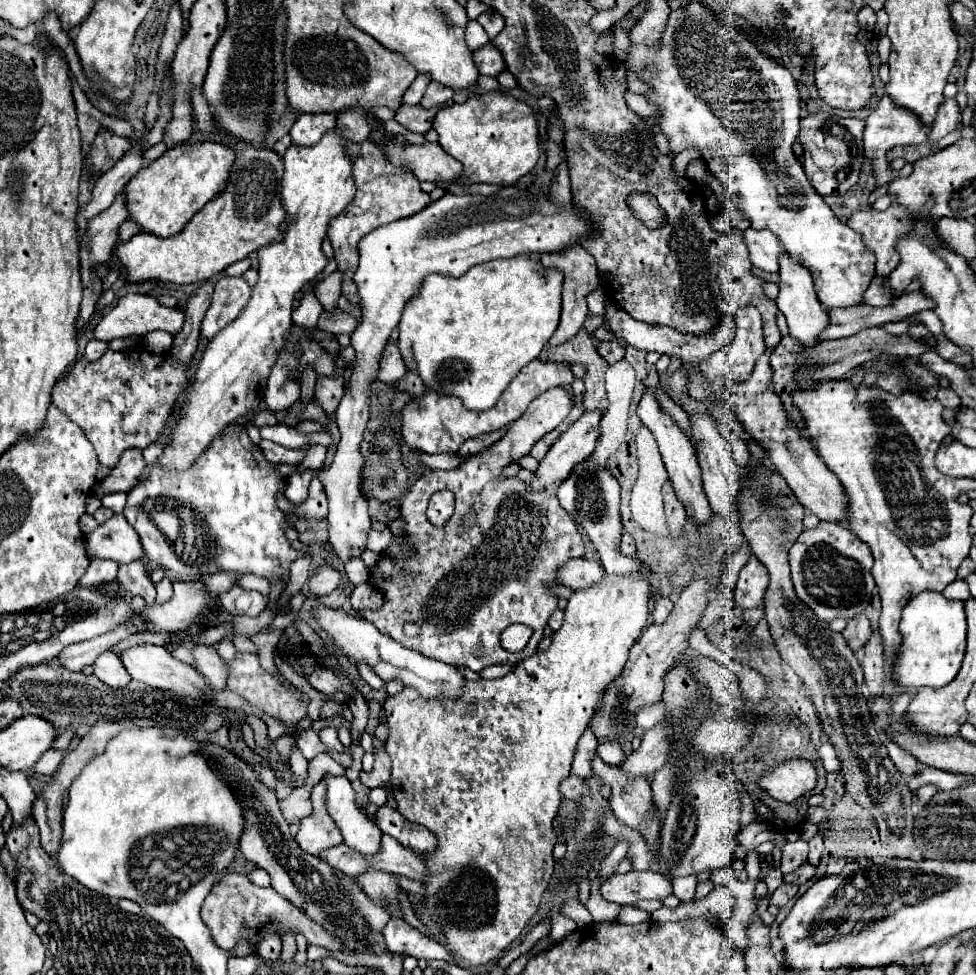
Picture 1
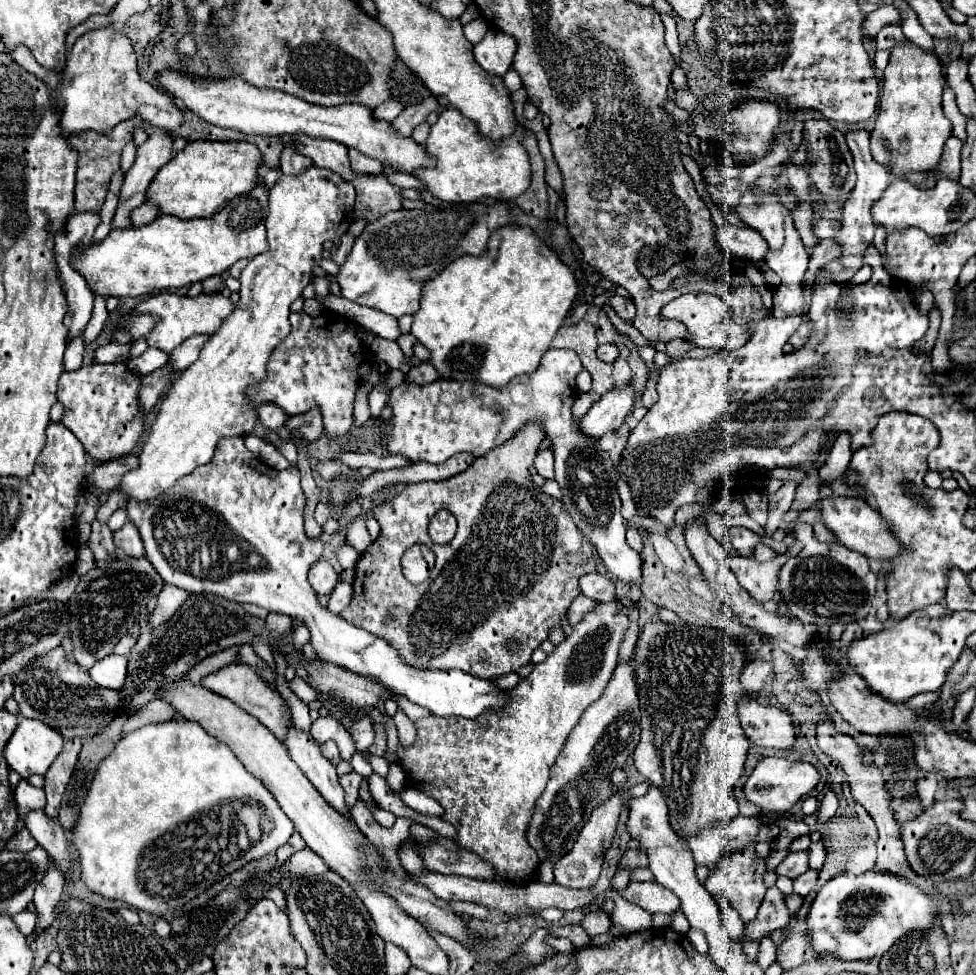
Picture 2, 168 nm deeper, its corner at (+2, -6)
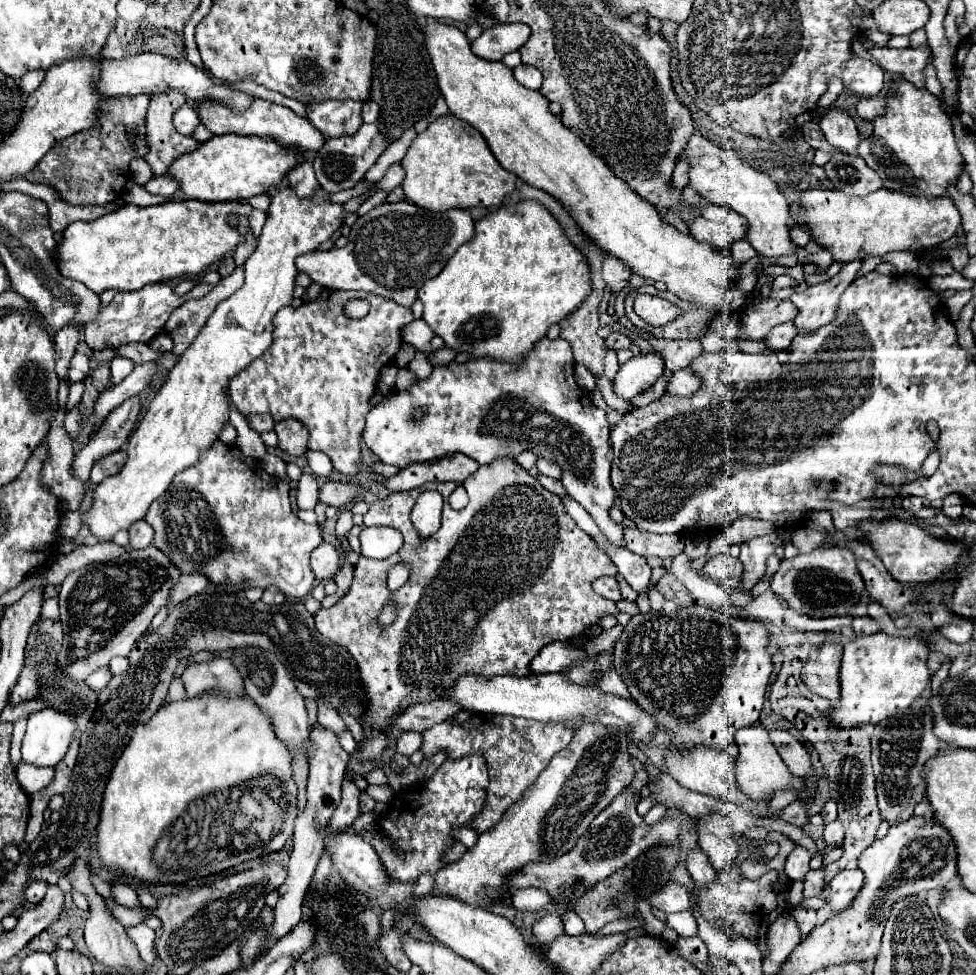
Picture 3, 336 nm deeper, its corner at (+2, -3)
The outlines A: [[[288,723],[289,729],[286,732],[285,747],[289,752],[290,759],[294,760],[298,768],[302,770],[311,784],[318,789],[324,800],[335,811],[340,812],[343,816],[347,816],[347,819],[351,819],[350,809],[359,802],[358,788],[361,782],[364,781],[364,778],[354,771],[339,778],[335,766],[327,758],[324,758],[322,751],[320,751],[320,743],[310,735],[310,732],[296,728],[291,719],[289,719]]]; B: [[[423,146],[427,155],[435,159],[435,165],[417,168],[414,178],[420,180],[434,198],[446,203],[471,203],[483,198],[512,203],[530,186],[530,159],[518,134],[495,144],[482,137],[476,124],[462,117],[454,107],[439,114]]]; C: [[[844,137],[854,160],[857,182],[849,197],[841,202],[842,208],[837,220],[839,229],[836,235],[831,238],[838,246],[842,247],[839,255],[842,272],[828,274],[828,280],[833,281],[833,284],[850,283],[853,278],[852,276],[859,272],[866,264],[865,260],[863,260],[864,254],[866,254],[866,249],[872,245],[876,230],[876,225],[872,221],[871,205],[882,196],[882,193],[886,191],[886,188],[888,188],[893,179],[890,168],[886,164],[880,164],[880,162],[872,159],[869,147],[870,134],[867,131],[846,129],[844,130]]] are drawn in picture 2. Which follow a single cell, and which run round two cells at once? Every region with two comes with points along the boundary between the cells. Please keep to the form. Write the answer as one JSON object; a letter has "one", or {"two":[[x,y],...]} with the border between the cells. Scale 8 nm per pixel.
{"A":{"two":[[339,778],[338,781],[343,790],[344,801],[349,809]]},"B":"one","C":"one"}

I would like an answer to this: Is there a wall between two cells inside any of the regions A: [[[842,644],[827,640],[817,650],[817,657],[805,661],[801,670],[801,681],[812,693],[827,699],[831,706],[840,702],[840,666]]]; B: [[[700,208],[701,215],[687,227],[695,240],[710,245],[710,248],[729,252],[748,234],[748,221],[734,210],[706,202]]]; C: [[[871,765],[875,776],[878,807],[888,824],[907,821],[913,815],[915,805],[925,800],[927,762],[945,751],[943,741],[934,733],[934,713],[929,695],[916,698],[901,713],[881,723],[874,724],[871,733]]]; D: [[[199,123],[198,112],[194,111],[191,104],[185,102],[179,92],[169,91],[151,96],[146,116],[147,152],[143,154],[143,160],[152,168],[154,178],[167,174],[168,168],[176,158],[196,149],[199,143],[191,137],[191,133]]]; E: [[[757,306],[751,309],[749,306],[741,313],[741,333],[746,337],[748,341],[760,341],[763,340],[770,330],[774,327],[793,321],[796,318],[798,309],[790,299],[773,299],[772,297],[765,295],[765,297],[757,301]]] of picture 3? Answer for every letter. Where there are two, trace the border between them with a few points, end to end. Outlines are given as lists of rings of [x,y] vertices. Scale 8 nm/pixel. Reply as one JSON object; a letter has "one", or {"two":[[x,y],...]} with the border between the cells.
{"A":"one","B":"one","C":"one","D":{"two":[[184,101],[173,113],[172,123],[180,133],[190,136]]},"E":"one"}

